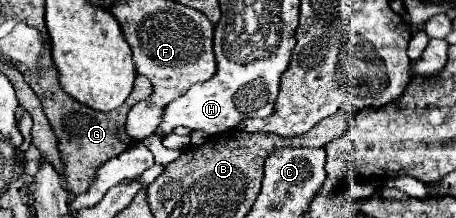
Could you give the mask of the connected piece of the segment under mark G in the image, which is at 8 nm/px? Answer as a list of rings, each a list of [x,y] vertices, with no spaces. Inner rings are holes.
[[[43,72],[43,76],[25,76],[25,82],[31,86],[31,90],[37,94],[37,98],[43,104],[43,112],[59,142],[59,154],[63,158],[63,176],[67,182],[67,192],[75,196],[83,194],[91,186],[91,180],[95,178],[95,172],[103,162],[107,162],[113,156],[119,156],[125,148],[135,144],[135,140],[131,140],[125,134],[125,116],[137,102],[145,100],[153,92],[151,82],[139,74],[135,78],[133,92],[119,108],[111,112],[95,112],[89,106],[73,100],[59,88],[57,72]]]

